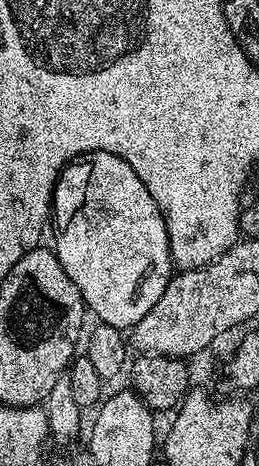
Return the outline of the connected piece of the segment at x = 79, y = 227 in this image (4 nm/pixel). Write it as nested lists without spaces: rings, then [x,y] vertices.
[[[92,150],[88,154],[81,154],[79,158],[73,158],[61,170],[60,178],[56,182],[56,190],[52,193],[50,210],[54,215],[54,226],[56,222],[56,243],[54,243],[56,255],[62,268],[66,268],[66,276],[70,276],[70,280],[74,280],[74,284],[78,284],[85,307],[91,313],[93,310],[100,317],[97,319],[103,325],[113,326],[122,332],[136,326],[138,320],[142,320],[142,316],[146,316],[146,312],[150,312],[150,308],[154,308],[154,304],[158,304],[158,299],[162,296],[162,292],[166,292],[166,284],[172,279],[174,273],[172,253],[168,247],[168,229],[164,223],[164,217],[158,204],[154,204],[154,196],[150,196],[150,192],[146,192],[146,184],[142,184],[142,180],[138,180],[138,172],[134,172],[134,168],[130,168],[130,164],[126,164],[126,160],[122,160],[122,156],[114,156],[110,152]]]

